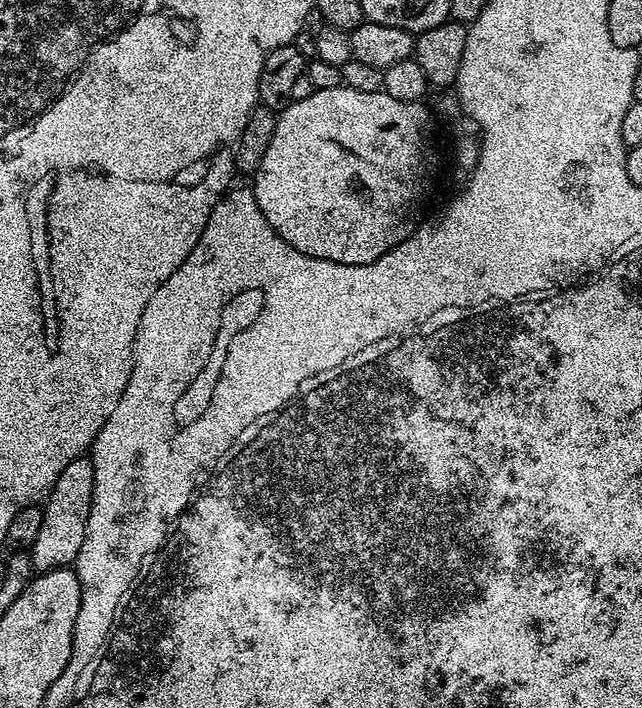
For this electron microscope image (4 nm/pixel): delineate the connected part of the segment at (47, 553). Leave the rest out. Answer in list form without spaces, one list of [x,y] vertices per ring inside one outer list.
[[[91,459],[69,460],[66,470],[58,474],[58,482],[54,482],[51,492],[42,504],[42,526],[38,530],[38,538],[34,538],[34,546],[30,549],[32,566],[37,573],[75,565],[78,550],[82,550],[82,542],[86,538],[93,494],[94,466]]]

